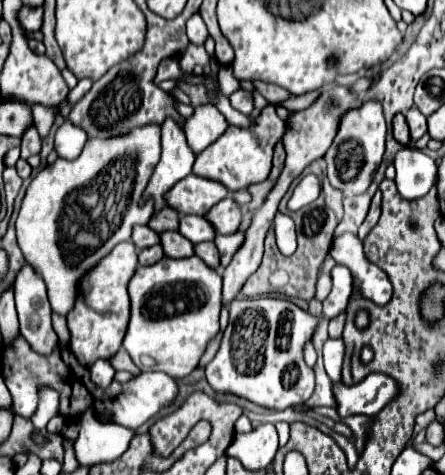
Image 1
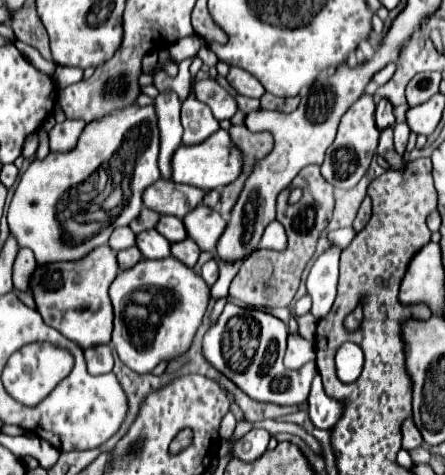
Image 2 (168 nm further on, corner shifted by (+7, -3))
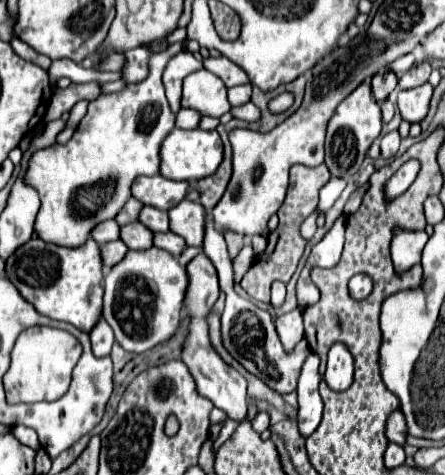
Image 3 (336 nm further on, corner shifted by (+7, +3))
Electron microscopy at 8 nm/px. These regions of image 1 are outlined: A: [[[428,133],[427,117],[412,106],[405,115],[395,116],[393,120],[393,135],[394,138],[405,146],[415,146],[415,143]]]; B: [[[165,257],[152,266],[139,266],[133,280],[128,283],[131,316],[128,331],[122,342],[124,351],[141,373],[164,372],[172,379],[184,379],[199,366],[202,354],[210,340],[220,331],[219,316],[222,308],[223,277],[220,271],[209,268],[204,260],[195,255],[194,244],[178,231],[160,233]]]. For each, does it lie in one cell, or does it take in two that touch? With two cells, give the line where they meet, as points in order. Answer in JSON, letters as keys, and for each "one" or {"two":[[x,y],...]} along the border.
{"A":{"two":[[405,115],[409,130],[411,144]]},"B":{"two":[[195,255],[180,257],[165,257]]}}

